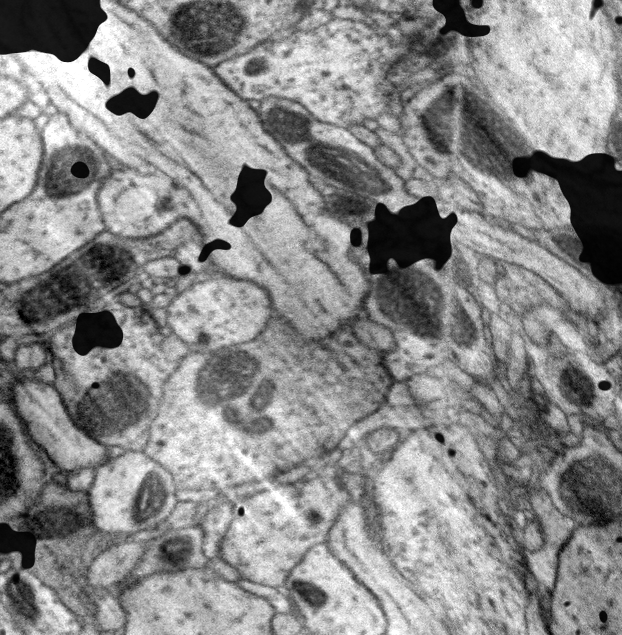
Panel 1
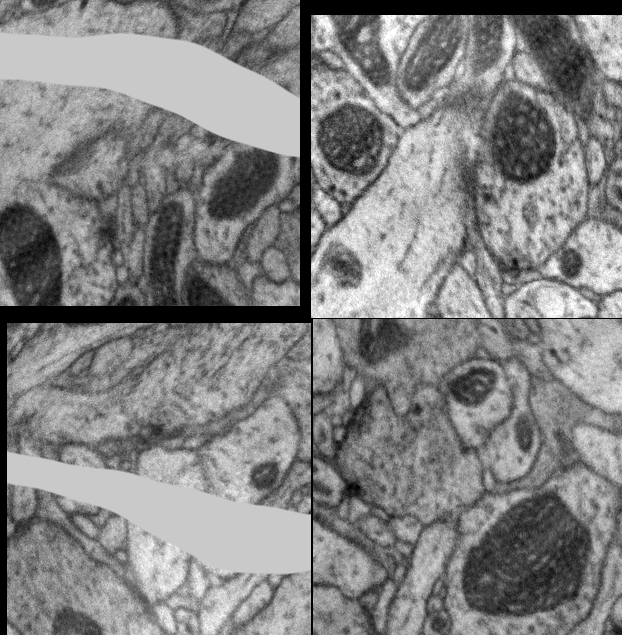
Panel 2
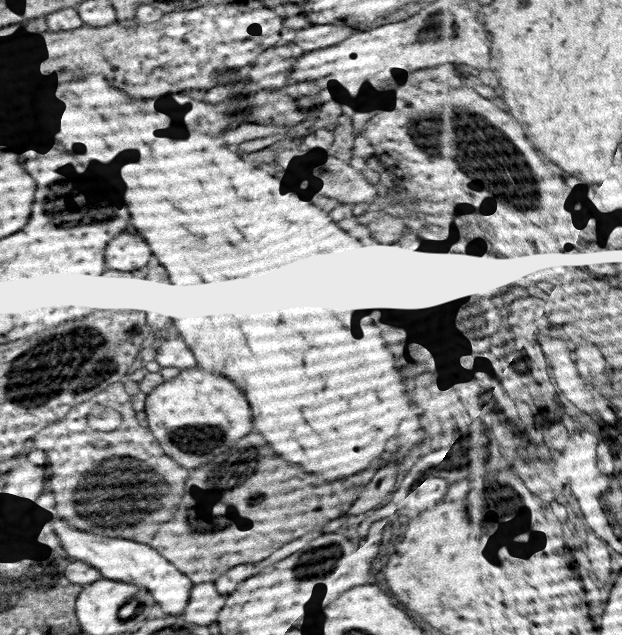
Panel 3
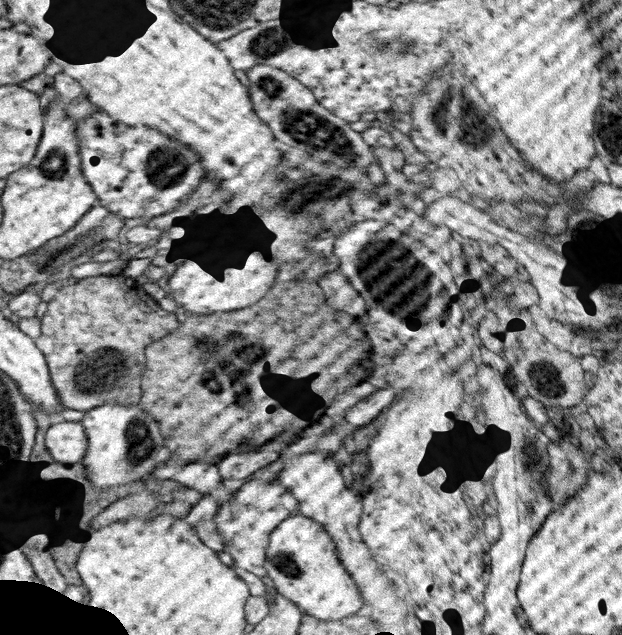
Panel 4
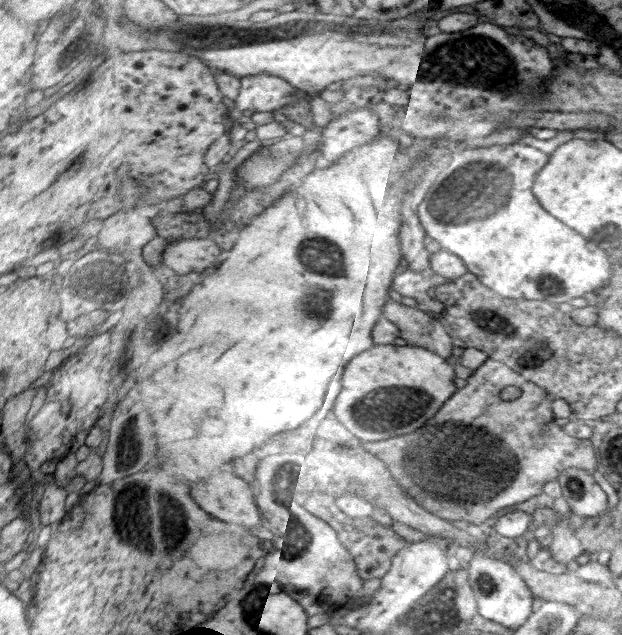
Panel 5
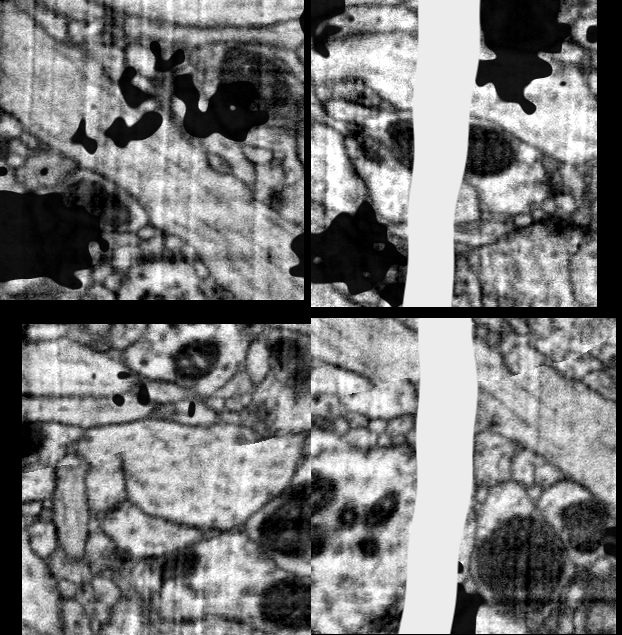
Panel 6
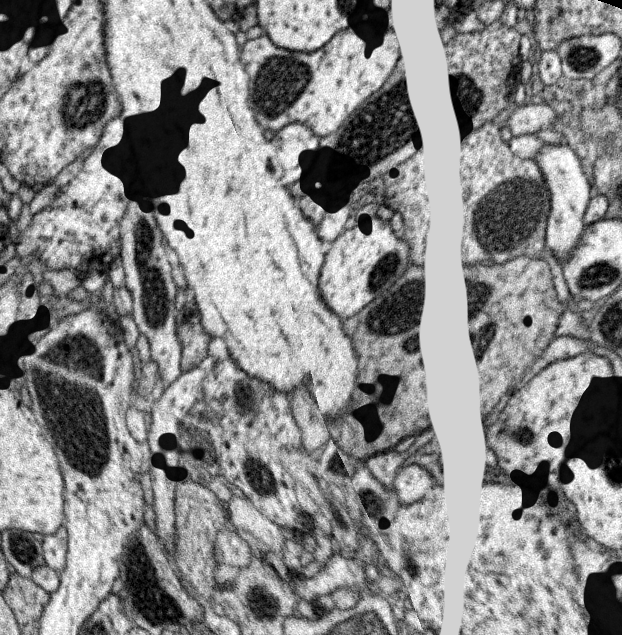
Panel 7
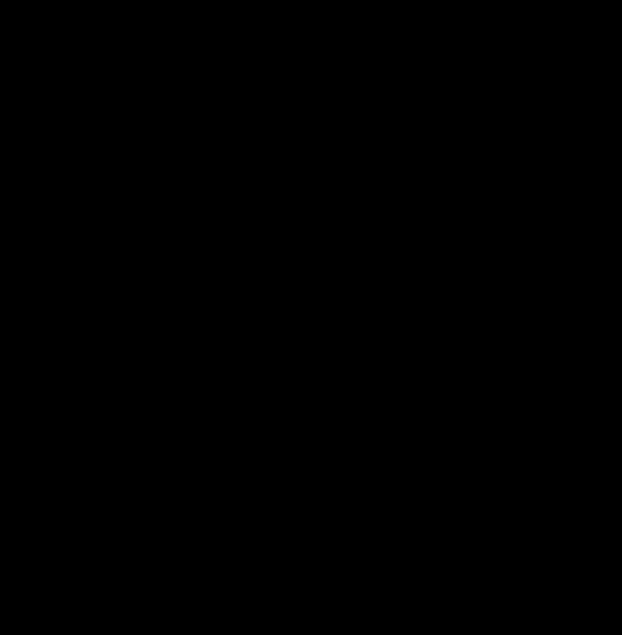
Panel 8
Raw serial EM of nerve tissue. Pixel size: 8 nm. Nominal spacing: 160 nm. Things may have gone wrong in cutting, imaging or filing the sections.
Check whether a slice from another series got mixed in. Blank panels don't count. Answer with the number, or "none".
6

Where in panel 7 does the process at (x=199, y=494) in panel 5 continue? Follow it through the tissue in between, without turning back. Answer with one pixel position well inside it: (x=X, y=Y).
(x=412, y=485)

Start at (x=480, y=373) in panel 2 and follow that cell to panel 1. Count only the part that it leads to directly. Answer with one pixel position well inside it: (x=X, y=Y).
(x=130, y=494)

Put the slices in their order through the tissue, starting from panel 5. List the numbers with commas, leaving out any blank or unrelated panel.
5, 3, 7, 1, 4, 2

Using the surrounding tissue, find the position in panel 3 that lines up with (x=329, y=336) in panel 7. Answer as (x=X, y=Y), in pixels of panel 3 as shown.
(x=283, y=406)

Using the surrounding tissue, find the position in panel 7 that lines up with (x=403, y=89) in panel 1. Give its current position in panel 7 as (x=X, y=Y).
(x=64, y=313)

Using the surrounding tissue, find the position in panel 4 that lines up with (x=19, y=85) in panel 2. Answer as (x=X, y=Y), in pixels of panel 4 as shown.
(x=556, y=87)

